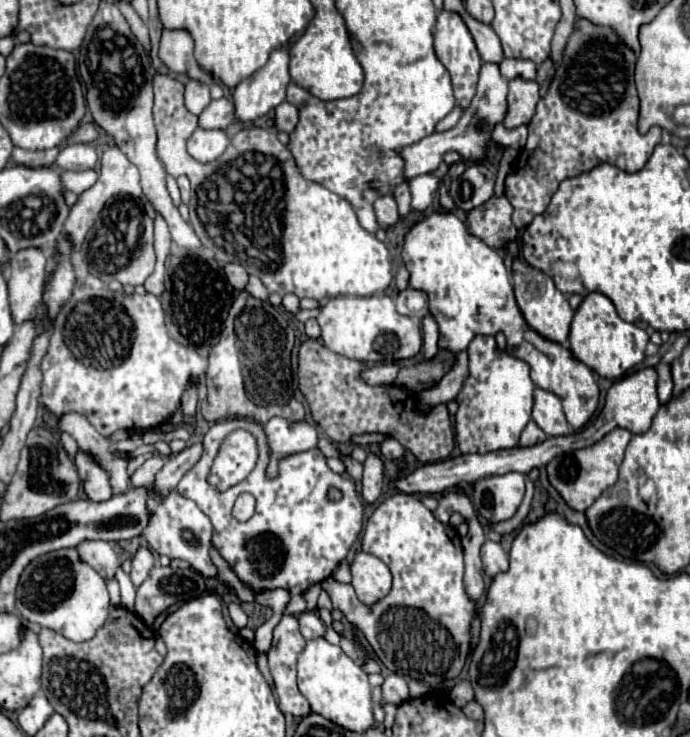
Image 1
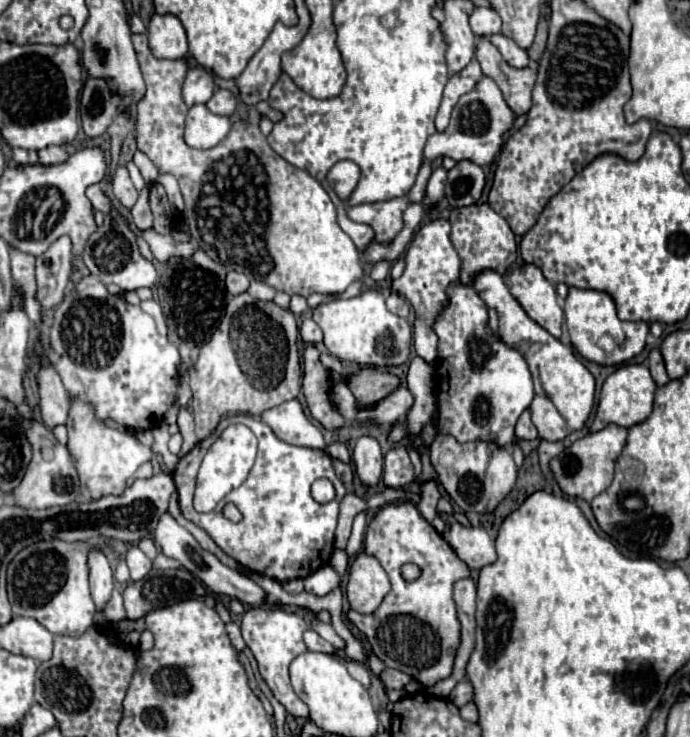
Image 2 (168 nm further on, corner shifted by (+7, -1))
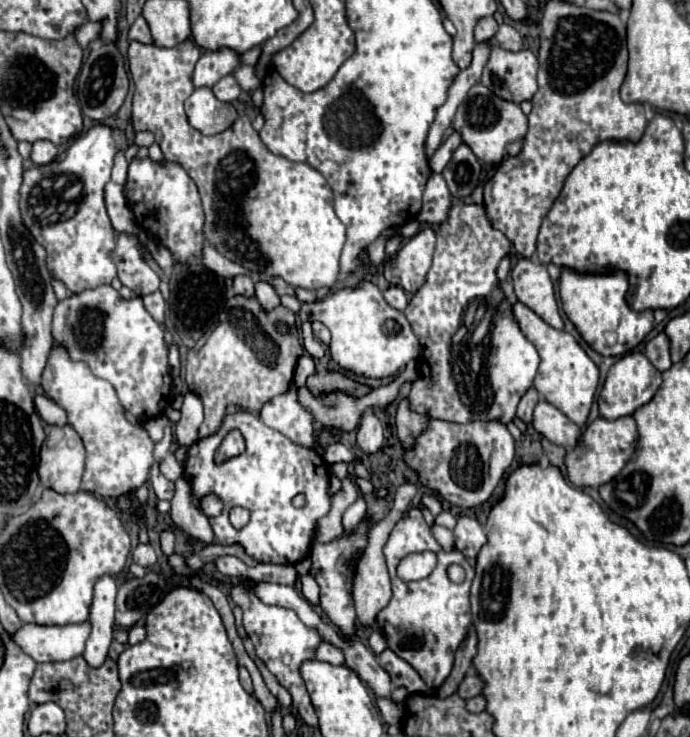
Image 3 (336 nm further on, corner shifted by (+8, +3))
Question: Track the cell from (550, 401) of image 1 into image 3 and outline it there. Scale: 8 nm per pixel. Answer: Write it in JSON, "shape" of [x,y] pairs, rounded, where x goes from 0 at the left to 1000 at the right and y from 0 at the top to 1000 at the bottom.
{"shape":[[[793,544],[778,547],[772,560],[772,579],[799,601],[816,607],[833,607],[836,593],[842,590],[842,582]]]}

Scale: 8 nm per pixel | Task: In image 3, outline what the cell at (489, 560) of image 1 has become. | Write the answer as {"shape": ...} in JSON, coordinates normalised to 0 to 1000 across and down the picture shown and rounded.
{"shape":[[[668,700],[662,704],[662,715],[657,718],[659,745],[668,748],[677,758],[688,758],[697,742],[706,737],[700,712],[688,703]]]}

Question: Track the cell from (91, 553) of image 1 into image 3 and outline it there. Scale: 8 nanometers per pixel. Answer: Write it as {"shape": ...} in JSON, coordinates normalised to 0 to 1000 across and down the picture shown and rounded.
{"shape":[[[146,780],[135,799],[135,818],[129,834],[129,845],[135,848],[135,856],[120,883],[120,891],[132,905],[143,905],[152,897],[155,881],[164,870],[167,810],[170,810],[167,786],[161,780]]]}

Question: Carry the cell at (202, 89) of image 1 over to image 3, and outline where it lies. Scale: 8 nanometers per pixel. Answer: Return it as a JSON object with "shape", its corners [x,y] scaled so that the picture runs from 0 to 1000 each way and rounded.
{"shape":[[[332,66],[300,69],[283,88],[280,118],[309,118],[320,104],[332,102],[346,88],[346,75]]]}

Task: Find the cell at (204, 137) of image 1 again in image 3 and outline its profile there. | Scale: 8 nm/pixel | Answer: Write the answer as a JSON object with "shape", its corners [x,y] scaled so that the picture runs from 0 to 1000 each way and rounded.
{"shape":[[[300,118],[280,123],[280,129],[268,137],[268,151],[274,170],[294,183],[314,183],[343,161],[338,142],[312,134]]]}

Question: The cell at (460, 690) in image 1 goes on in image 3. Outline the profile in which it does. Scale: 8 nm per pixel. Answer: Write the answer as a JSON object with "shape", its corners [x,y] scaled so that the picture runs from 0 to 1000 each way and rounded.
{"shape":[[[683,908],[683,910],[674,916],[674,921],[668,924],[662,943],[665,943],[668,948],[683,948],[683,946],[691,946],[691,943],[697,940],[697,935],[700,935],[700,924],[697,924],[694,916]]]}

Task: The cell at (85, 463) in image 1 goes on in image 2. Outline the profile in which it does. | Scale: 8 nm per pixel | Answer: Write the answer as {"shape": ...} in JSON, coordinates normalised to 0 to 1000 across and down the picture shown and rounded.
{"shape":[[[101,539],[101,574],[99,579],[99,607],[110,623],[116,645],[116,669],[122,677],[136,680],[148,672],[174,672],[183,664],[183,653],[197,642],[197,636],[220,626],[223,612],[206,604],[191,588],[157,579],[154,571],[136,563],[136,550],[119,541]]]}

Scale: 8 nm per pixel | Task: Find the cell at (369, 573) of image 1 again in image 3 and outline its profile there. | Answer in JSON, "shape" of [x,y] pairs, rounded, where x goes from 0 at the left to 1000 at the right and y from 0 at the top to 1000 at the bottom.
{"shape":[[[587,655],[575,664],[572,669],[572,685],[567,691],[567,696],[549,707],[538,720],[535,720],[535,731],[532,731],[532,742],[526,745],[520,761],[517,761],[517,772],[514,772],[514,786],[512,786],[512,815],[514,815],[514,829],[517,829],[517,840],[526,848],[541,848],[543,845],[543,834],[546,829],[552,829],[564,813],[567,813],[567,788],[564,788],[564,777],[558,769],[558,756],[555,756],[555,742],[561,737],[561,729],[567,723],[567,718],[572,715],[572,710],[581,704],[581,699],[593,691],[593,682],[599,677],[599,672],[604,669],[604,661],[596,655]]]}

